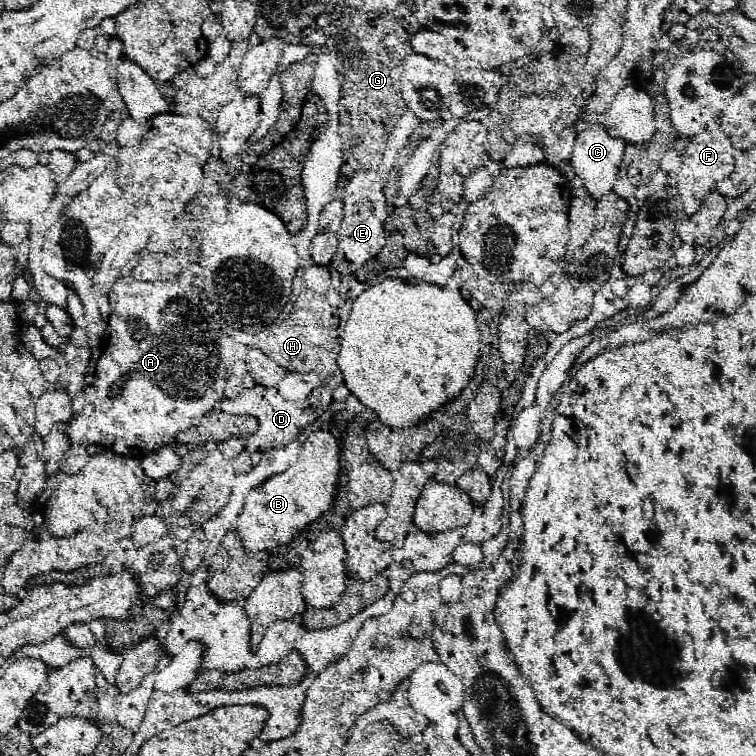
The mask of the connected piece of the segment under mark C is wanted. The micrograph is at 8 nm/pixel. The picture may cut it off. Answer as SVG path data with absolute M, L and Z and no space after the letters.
M588 125L580 133L576 133L574 151L570 157L570 167L576 173L576 177L582 181L582 187L590 193L592 199L598 199L600 195L608 193L620 175L622 167L622 155L626 149L626 141L620 137L612 137L602 125Z

